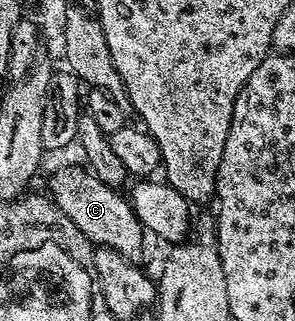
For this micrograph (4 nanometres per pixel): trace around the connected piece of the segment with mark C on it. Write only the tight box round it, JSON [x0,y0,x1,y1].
[49,166,147,261]

